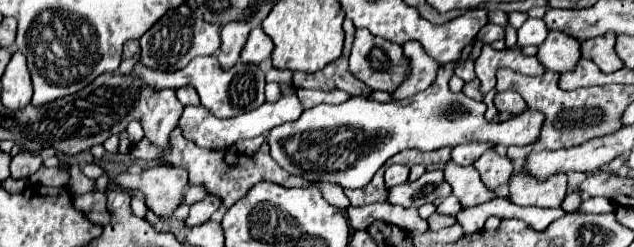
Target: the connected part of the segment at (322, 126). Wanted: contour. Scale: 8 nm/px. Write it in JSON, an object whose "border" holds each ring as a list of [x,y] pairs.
{"border":[[[457,63],[439,67],[437,79],[421,93],[403,99],[377,103],[369,97],[351,97],[339,105],[319,105],[303,111],[293,123],[273,127],[267,135],[271,157],[291,175],[303,177],[311,183],[335,183],[343,189],[357,189],[371,181],[375,171],[395,153],[405,149],[435,151],[441,147],[455,147],[473,139],[491,141],[501,147],[531,145],[539,139],[543,115],[525,111],[505,123],[491,123],[485,119],[485,103],[473,101],[463,93],[451,93],[447,83]]]}

